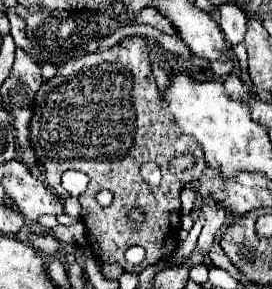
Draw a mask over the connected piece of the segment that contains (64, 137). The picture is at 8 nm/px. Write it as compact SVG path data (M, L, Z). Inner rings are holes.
M130 36L118 42L116 46L96 52L96 54L86 54L80 58L74 58L66 62L62 68L58 68L58 74L44 82L36 94L36 102L32 108L32 122L30 122L30 146L34 148L34 154L44 168L46 182L56 190L60 198L68 198L68 192L60 186L60 176L64 170L82 170L90 176L90 186L86 192L78 198L82 204L82 214L80 218L88 218L88 238L92 254L98 258L100 264L120 264L126 268L126 258L124 252L130 246L142 246L146 250L146 260L138 266L132 266L126 272L142 272L146 266L156 264L162 258L168 258L178 240L178 230L180 230L180 192L186 182L192 178L198 178L202 174L206 160L202 154L202 148L194 142L194 138L184 136L178 132L174 126L172 118L168 112L164 112L160 94L150 70L150 58L148 58L148 38L146 36ZM192 154L194 156L194 172L184 174L180 172L174 174L170 170L170 164L174 158ZM144 162L156 162L162 168L162 184L160 186L150 186L142 180L140 176L140 166ZM102 188L108 188L114 194L114 202L108 208L100 208L94 200L94 194ZM138 206L146 208L146 224L140 226L138 230L130 228L126 222L126 212L128 208Z

